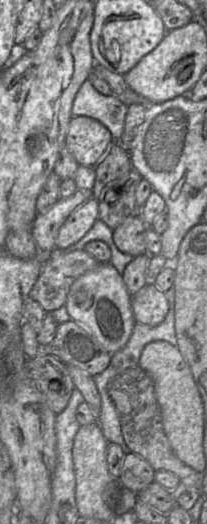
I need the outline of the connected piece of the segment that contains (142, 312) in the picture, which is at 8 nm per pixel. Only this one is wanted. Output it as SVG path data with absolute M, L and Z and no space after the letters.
M147 284L132 298L132 311L136 323L156 326L166 317L168 308L164 292L155 284Z

